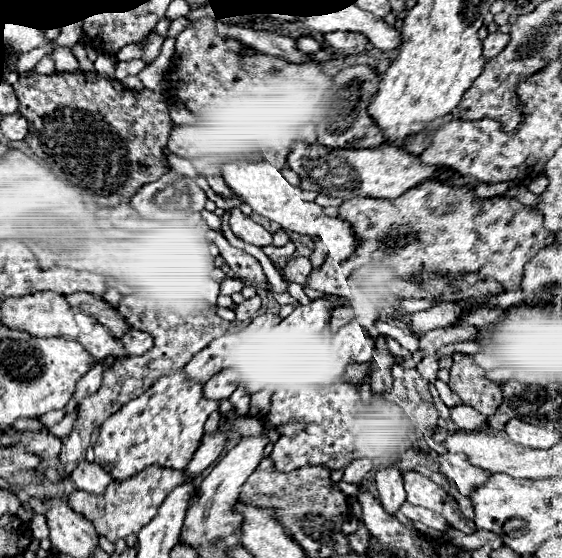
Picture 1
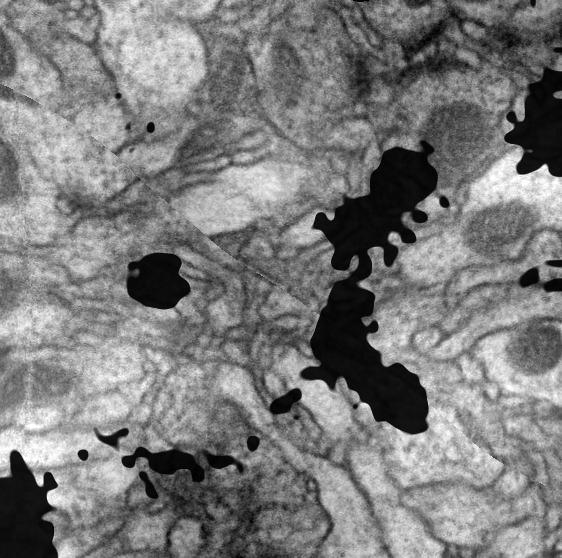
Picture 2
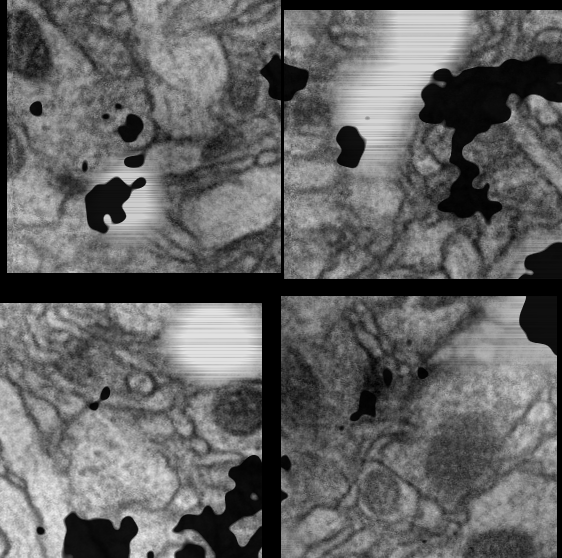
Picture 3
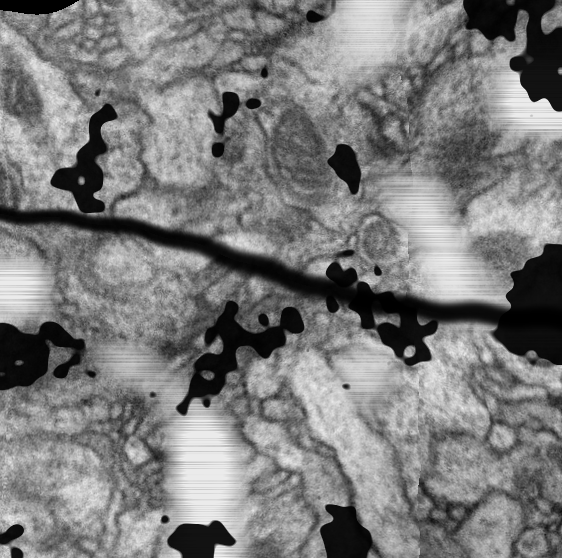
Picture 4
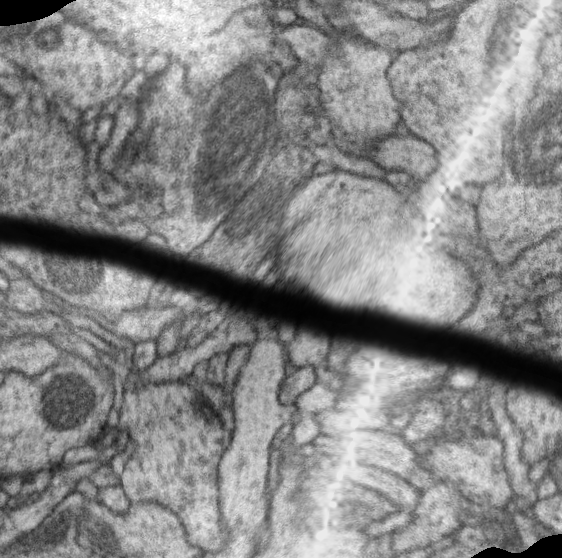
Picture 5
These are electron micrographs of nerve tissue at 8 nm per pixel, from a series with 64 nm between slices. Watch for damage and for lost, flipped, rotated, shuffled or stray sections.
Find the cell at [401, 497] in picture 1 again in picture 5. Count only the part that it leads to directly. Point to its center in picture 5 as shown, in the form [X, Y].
[437, 514]

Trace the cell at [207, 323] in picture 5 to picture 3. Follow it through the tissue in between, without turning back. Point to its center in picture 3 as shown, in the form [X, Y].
[43, 357]

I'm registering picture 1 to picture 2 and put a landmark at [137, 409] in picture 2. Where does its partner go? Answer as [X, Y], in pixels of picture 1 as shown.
[450, 418]

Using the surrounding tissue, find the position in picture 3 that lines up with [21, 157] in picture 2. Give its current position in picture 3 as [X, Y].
[15, 127]

